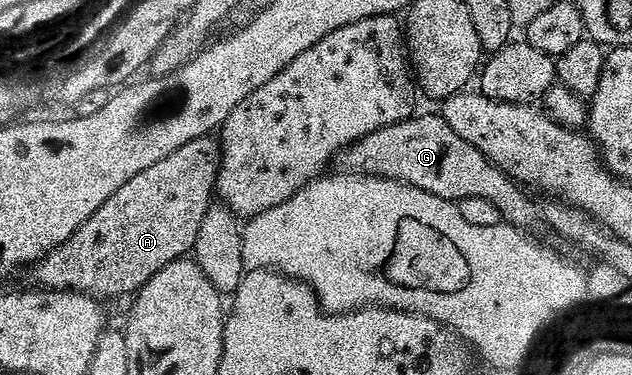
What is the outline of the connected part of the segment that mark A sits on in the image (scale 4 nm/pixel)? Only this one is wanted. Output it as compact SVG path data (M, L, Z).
M209 136L178 148L166 160L146 168L146 172L138 172L66 244L54 248L31 267L35 285L45 290L74 290L101 299L135 295L162 268L187 259L195 251L202 220L206 220L206 212L214 204L221 165L221 143Z

